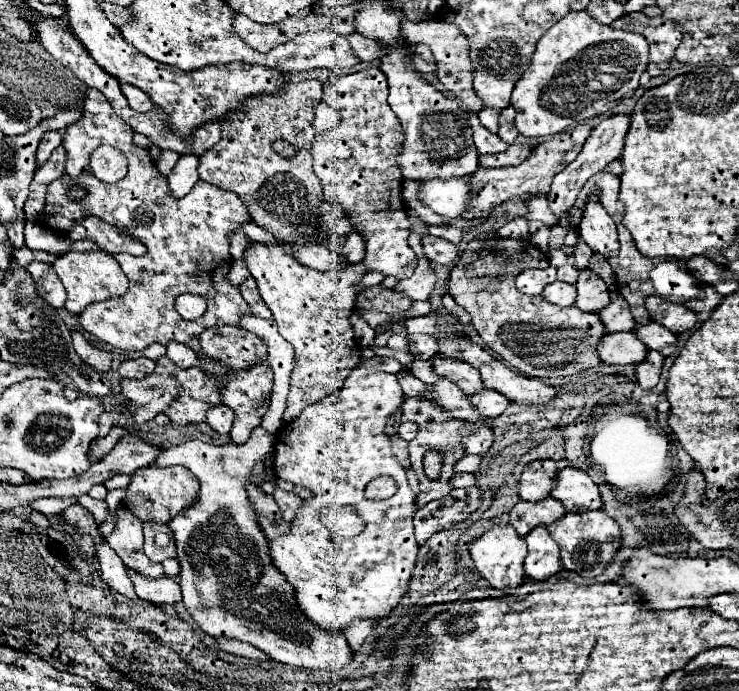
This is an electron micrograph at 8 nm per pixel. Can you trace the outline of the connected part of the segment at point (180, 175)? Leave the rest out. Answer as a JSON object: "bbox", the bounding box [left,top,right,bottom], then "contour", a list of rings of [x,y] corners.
{"bbox":[169,155,199,199],"contour":[[[181,155],[181,163],[177,163],[169,171],[169,193],[175,199],[185,197],[193,185],[199,181],[199,159],[195,155]]]}

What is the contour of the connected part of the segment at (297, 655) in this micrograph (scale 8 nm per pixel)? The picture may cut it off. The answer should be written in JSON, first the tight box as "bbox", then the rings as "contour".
{"bbox":[151,427,353,671],"contour":[[[257,427],[243,447],[187,441],[183,445],[161,451],[159,457],[151,463],[153,467],[183,465],[191,469],[201,483],[199,491],[201,501],[195,501],[191,507],[185,509],[185,513],[179,513],[169,523],[177,543],[177,559],[181,565],[185,565],[185,571],[179,573],[183,605],[197,623],[197,627],[207,635],[213,637],[221,635],[251,643],[253,647],[265,651],[275,661],[285,665],[301,669],[339,671],[353,659],[347,639],[343,635],[327,635],[327,631],[319,631],[317,627],[311,627],[307,619],[303,619],[303,613],[297,609],[295,603],[295,591],[291,591],[291,585],[283,579],[283,575],[279,575],[279,571],[275,571],[275,567],[271,567],[271,561],[267,559],[267,537],[259,531],[259,523],[255,519],[255,513],[251,511],[251,503],[243,487],[249,481],[253,465],[257,461],[263,461],[263,457],[273,449],[275,449],[275,437],[269,435],[263,427]]]}

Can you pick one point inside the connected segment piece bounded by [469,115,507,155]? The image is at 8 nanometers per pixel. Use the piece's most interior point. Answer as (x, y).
(486, 143)

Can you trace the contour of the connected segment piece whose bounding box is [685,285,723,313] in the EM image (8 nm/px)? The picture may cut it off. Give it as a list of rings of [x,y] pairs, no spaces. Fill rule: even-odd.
[[[705,285],[705,287],[701,287],[701,299],[691,299],[691,301],[687,301],[685,305],[687,305],[691,311],[701,313],[701,311],[713,311],[713,309],[721,303],[721,299],[723,299],[723,295],[719,295],[713,287]]]

